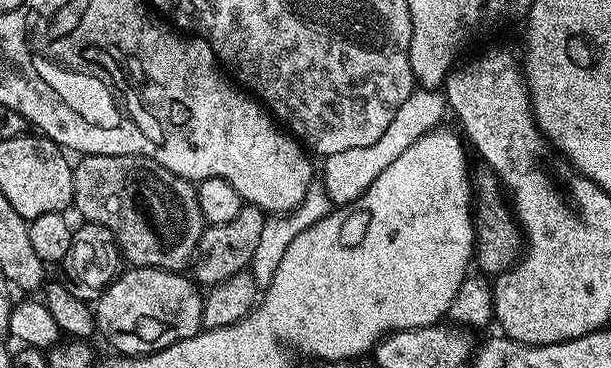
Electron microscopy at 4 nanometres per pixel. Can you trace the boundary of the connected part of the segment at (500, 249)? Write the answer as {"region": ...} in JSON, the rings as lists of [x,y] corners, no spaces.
{"region":[[[484,164],[472,167],[473,183],[473,262],[480,273],[496,276],[510,270],[523,253],[523,235],[511,203],[497,175]]]}

